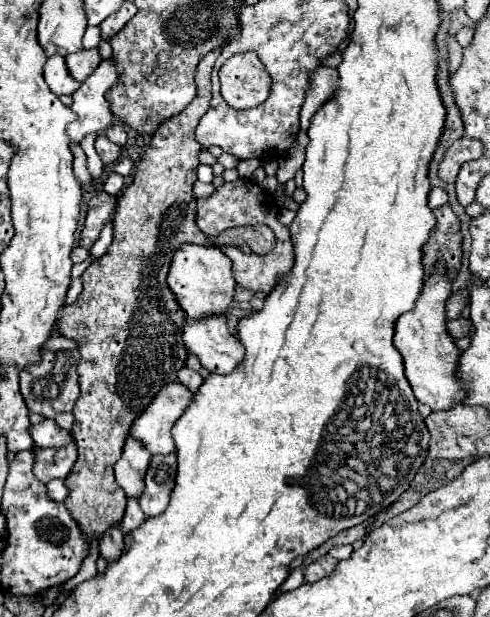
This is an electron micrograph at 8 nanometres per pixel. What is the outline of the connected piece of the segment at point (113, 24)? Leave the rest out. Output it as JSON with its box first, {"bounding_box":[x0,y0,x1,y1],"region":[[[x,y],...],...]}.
{"bounding_box":[99,1,137,39],"region":[[[125,1],[115,15],[107,17],[107,19],[99,25],[99,29],[101,29],[101,39],[109,39],[109,37],[113,37],[115,33],[119,33],[135,13],[137,13],[137,7],[135,7],[131,1]]]}

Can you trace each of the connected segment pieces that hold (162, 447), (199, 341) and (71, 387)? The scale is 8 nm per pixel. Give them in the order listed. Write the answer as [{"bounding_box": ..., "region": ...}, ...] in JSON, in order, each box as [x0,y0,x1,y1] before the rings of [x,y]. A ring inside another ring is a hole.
[{"bounding_box":[131,381,193,453],"region":[[[173,381],[161,389],[147,405],[147,409],[133,421],[131,433],[139,439],[149,453],[173,453],[175,443],[171,437],[173,423],[183,415],[185,407],[191,403],[193,393],[185,389],[179,381]]]},{"bounding_box":[183,315,245,373],"region":[[[185,315],[183,341],[187,351],[195,353],[201,365],[211,373],[231,373],[245,355],[243,345],[229,333],[223,315],[191,319]]]},{"bounding_box":[21,337,79,417],"region":[[[49,337],[41,349],[43,361],[37,365],[27,367],[21,371],[21,395],[29,411],[35,411],[43,417],[55,417],[61,411],[71,411],[77,397],[79,397],[79,383],[77,383],[77,363],[79,351],[75,341],[67,337]]]}]

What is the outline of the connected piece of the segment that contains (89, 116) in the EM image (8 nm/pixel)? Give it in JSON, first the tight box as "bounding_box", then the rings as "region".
{"bounding_box":[67,59,117,141],"region":[[[113,59],[101,61],[101,65],[85,79],[85,83],[73,93],[71,109],[77,113],[77,119],[69,125],[67,133],[73,141],[81,141],[87,133],[103,133],[113,115],[105,93],[117,83],[117,71]]]}

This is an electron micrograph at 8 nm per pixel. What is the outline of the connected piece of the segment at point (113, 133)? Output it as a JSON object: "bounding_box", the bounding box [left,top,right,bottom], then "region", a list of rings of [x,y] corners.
{"bounding_box":[105,121,127,145],"region":[[[121,121],[119,123],[113,123],[105,133],[117,145],[125,145],[127,143],[127,131],[125,131],[125,125],[121,125]]]}

